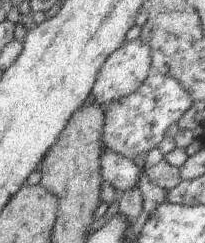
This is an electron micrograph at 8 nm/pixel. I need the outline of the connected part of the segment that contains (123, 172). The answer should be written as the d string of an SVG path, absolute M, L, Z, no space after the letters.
M103 147L99 161L104 181L119 189L120 193L138 187L143 169L137 167L132 159Z

